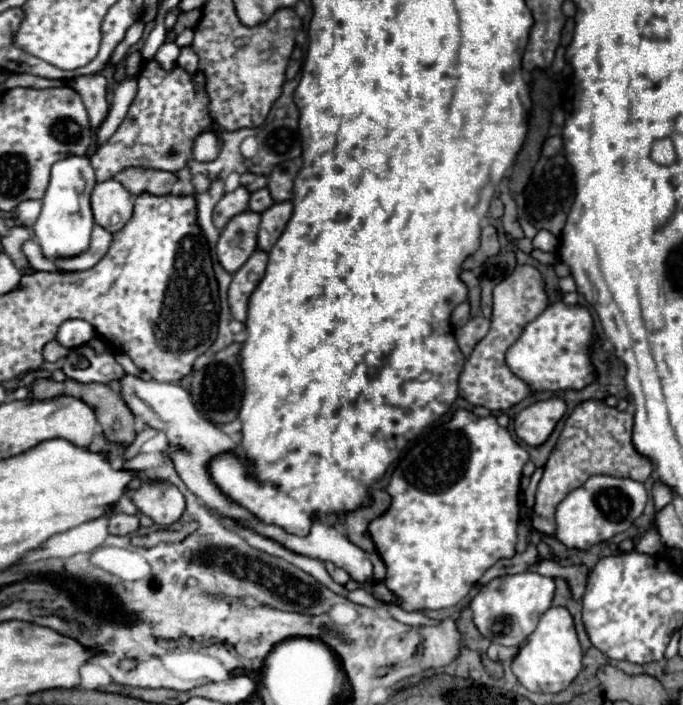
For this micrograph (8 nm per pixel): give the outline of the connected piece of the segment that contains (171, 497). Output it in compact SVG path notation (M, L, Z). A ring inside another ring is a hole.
M147 480L141 488L131 492L131 502L159 526L177 522L185 510L183 494L165 480Z

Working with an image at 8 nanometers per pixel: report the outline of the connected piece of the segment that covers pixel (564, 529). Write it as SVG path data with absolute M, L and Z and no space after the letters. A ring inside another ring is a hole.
M591 476L583 486L573 490L559 506L555 514L555 538L567 548L587 550L597 542L605 542L615 534L625 532L643 514L647 504L645 486L631 478Z

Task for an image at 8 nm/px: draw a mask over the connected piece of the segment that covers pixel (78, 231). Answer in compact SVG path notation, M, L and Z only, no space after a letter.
M69 156L55 162L51 170L51 180L43 196L43 210L33 226L33 236L39 242L41 254L49 260L73 258L89 248L91 230L95 226L89 196L95 188L95 172L87 156Z

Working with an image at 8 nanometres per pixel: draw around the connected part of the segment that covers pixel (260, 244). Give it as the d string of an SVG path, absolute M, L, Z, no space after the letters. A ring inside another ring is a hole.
M277 202L273 204L267 212L261 214L261 224L259 224L259 234L257 234L257 248L263 252L269 252L277 238L281 236L285 224L289 222L293 212L291 202Z

